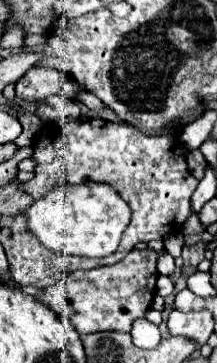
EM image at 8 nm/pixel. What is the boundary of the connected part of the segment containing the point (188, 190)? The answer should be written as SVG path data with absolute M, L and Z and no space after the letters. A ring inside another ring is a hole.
M106 120L48 122L44 124L42 134L34 142L34 178L24 182L24 190L32 198L42 198L48 188L60 184L76 184L90 180L112 184L124 196L124 200L128 200L132 210L130 226L126 228L118 250L102 258L104 264L114 264L122 256L126 256L138 242L164 240L174 234L180 228L180 206L182 220L192 214L190 196L194 194L198 180L190 174L182 156L182 148L184 144L180 140L176 144L172 138L166 136L150 138L140 134L132 126L122 126Z

